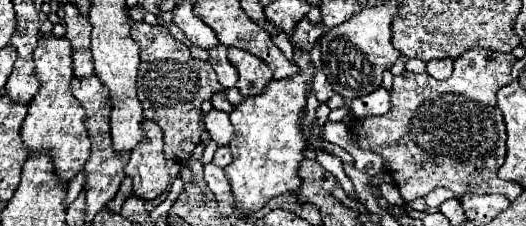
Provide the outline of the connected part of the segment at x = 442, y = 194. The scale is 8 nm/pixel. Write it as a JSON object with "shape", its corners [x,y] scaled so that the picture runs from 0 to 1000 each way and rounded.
{"shape":[[[831,832],[817,850],[806,881],[816,916],[833,916],[840,894],[863,876],[859,845],[848,832]]]}

